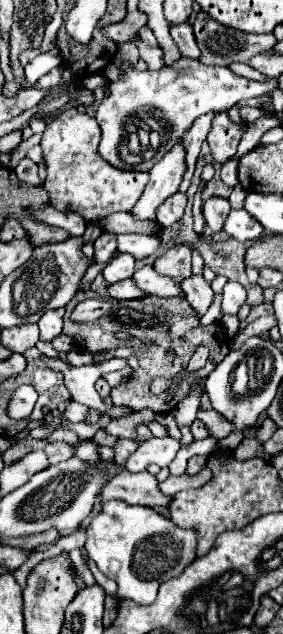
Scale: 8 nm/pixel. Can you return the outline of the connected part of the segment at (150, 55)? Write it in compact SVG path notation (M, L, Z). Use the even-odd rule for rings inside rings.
M140 38L137 39L137 47L149 70L159 70L164 65L163 53L159 47L150 48Z

